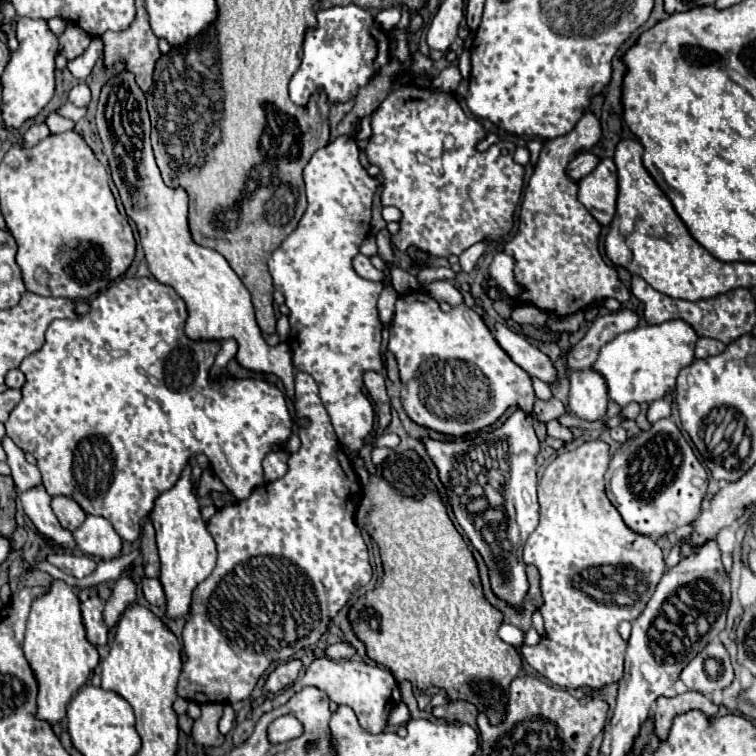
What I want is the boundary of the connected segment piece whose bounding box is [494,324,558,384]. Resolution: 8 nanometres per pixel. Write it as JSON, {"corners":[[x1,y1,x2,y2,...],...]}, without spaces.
{"corners":[[496,324,494,330,494,338,498,340,498,344,508,352,508,356,522,368,526,370,532,378,538,378,546,384,554,384,558,374,556,368,552,364,552,360,540,352,538,348,532,345,528,340,524,340,522,336,514,334,512,330,508,330,502,324]]}

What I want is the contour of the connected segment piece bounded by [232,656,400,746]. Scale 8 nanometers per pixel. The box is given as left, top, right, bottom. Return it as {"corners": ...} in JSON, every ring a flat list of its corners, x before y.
{"corners":[[322,656,322,658,316,658,316,660,306,668,304,678,300,678,300,680,296,680,292,686,284,688,284,690,282,690,280,694,276,694,272,700,266,700,264,704,260,704,258,708,254,708,254,710,252,710,252,716,234,728,234,732,232,732,234,744,236,744,236,746,244,744,244,742,252,736,252,730,254,730,258,718,260,718,266,710,272,710,272,708,284,704,292,694,296,694,296,692,302,690,304,686,316,686,318,690,326,692,326,696,328,696,332,702,350,706,350,708,356,712,356,718,358,718,360,726,362,726,366,732,370,732,370,734,384,732,390,710,400,702,398,682,394,680,394,676,392,676,390,670,380,668,380,666,370,666,370,664,366,664,366,662,356,662,356,660,330,660,330,658]]}

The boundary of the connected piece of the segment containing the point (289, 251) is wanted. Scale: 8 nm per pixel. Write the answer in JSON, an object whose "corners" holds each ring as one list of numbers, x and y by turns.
{"corners":[[336,136,324,148,316,150,304,168,304,184,308,208,298,224,298,228,282,242,282,246,270,256,268,268,274,280,274,288,280,290,290,308,290,343,293,364,298,371,310,374,319,386,320,399,326,408,331,423,342,446,350,452,350,460,356,462,360,450,364,448,366,436,374,426,374,406,364,394,362,376,366,370,382,370,380,342,382,342,382,322,378,318,378,296,382,292,382,282,370,282,360,278,352,268,352,258,360,252,360,244,370,232,372,198,380,184,380,176,374,178,360,164,360,152,354,136]]}

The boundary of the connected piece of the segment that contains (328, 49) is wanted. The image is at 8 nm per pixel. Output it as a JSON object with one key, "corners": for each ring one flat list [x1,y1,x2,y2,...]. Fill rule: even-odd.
{"corners":[[356,4,336,6,318,12,318,28,306,32,304,58,300,70,290,82,290,98,304,106,310,94,322,90,332,104,346,102,356,96,358,88,364,86,384,64,390,62,390,40,388,34,374,26,374,16]]}

